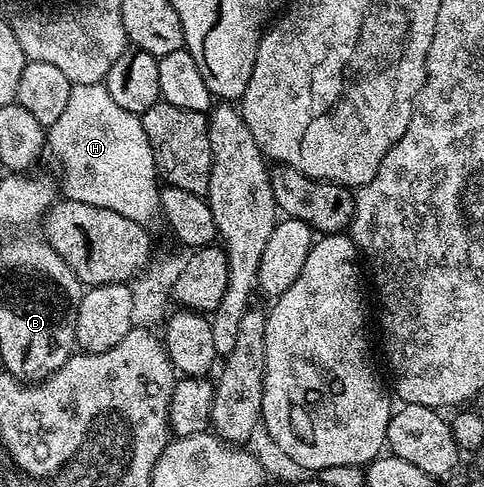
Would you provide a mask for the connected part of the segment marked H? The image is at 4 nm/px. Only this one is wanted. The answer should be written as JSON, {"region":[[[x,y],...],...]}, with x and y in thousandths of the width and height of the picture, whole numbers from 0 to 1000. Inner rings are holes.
{"region":[[[211,168],[149,175],[138,216],[118,248],[99,259],[93,285],[99,308],[103,314],[107,310],[126,343],[128,372],[124,368],[122,380],[136,411],[219,425],[298,466],[308,466],[320,450],[326,452],[333,437],[329,419],[333,388],[326,347],[306,279],[300,277],[295,246],[285,234],[246,220]]]}

